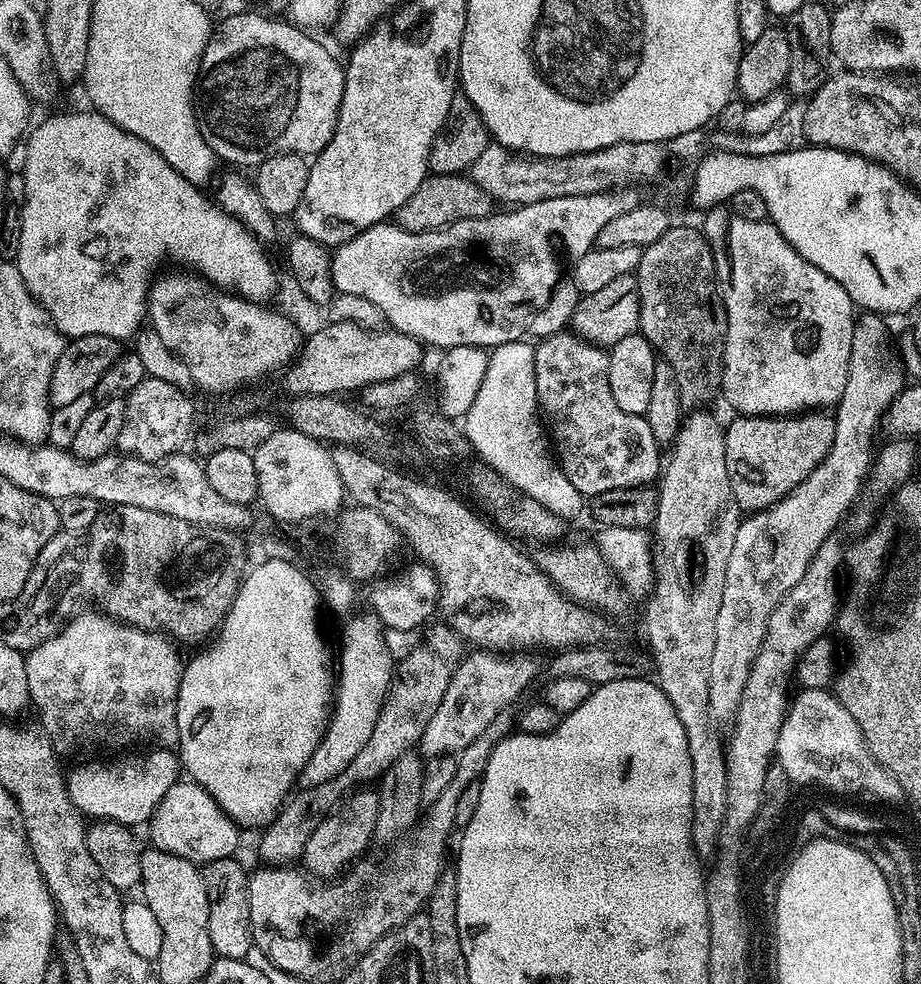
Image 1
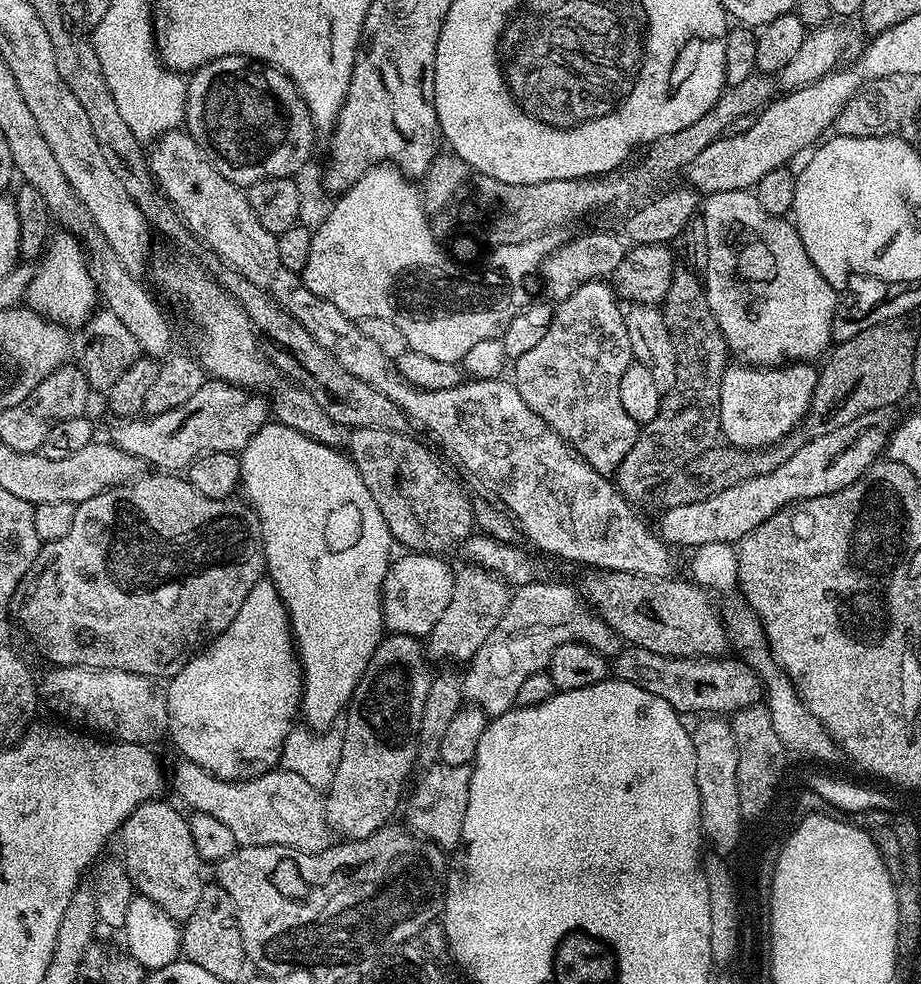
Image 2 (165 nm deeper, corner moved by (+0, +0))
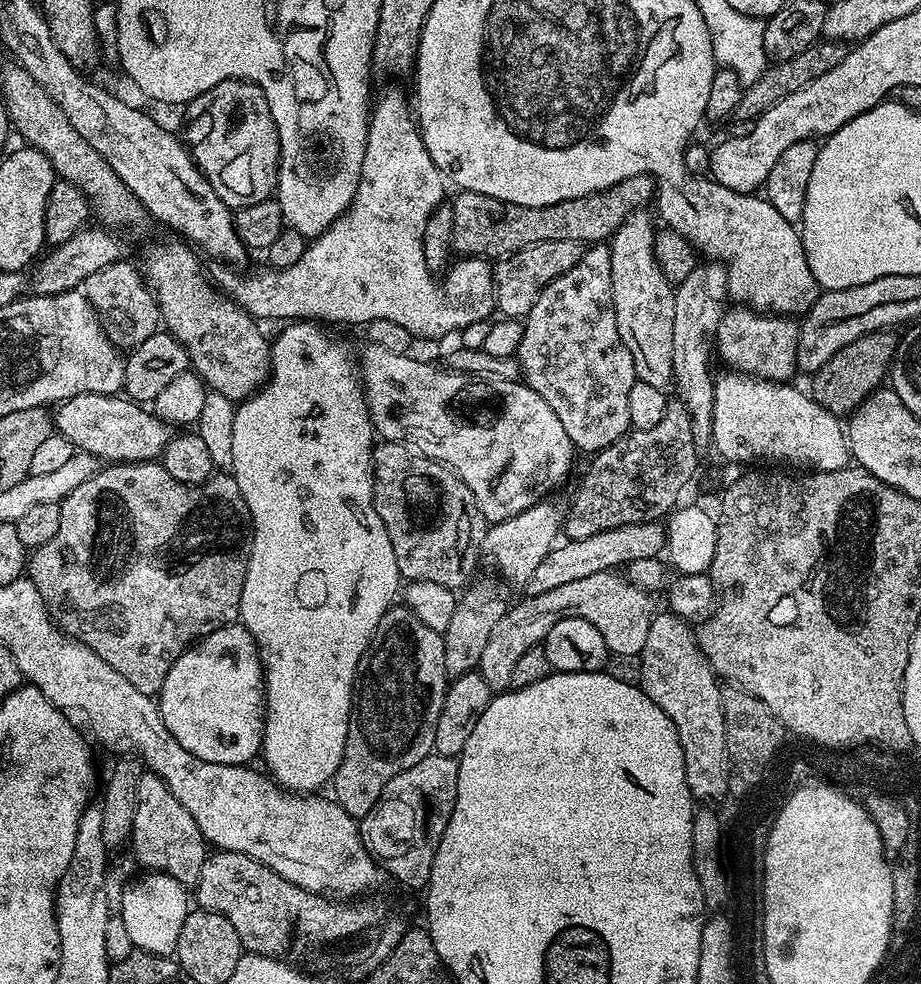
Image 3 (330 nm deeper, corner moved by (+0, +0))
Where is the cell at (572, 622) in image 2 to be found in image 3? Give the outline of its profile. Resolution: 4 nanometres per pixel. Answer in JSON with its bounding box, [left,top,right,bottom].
[479,571,654,689]

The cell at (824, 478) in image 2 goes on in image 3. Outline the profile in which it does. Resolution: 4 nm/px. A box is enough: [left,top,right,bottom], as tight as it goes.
[526,521,666,596]

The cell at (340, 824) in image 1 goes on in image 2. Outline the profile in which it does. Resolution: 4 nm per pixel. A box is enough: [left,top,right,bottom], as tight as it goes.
[324,632,434,841]

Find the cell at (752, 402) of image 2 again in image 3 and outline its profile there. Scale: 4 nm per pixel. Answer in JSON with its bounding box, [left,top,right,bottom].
[714,306,800,382]

